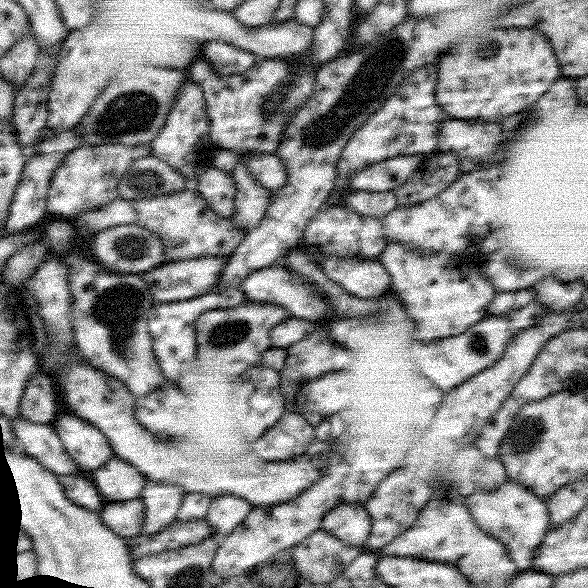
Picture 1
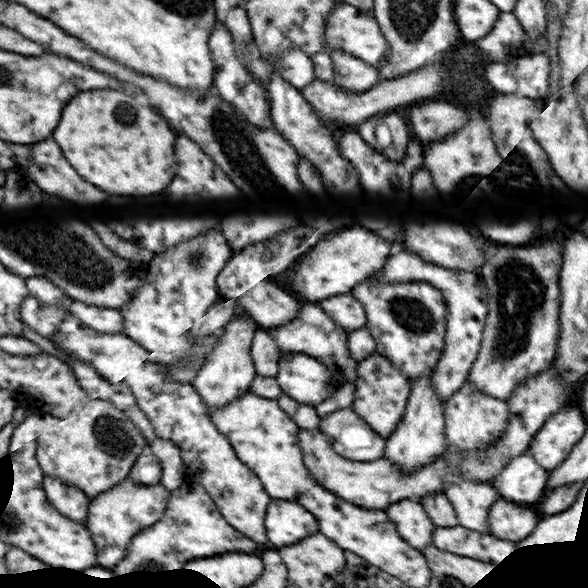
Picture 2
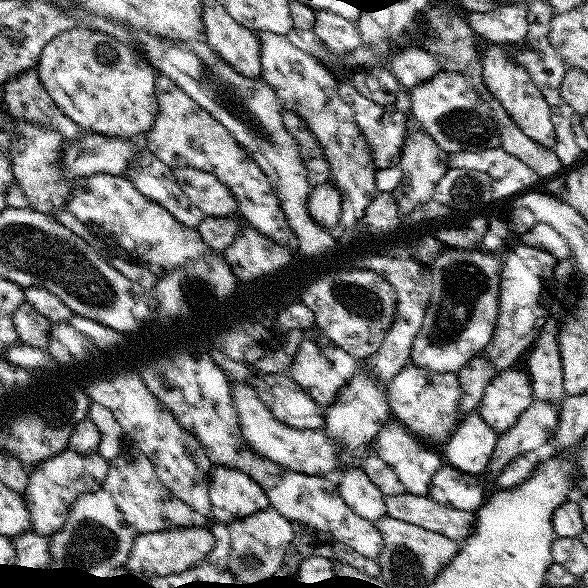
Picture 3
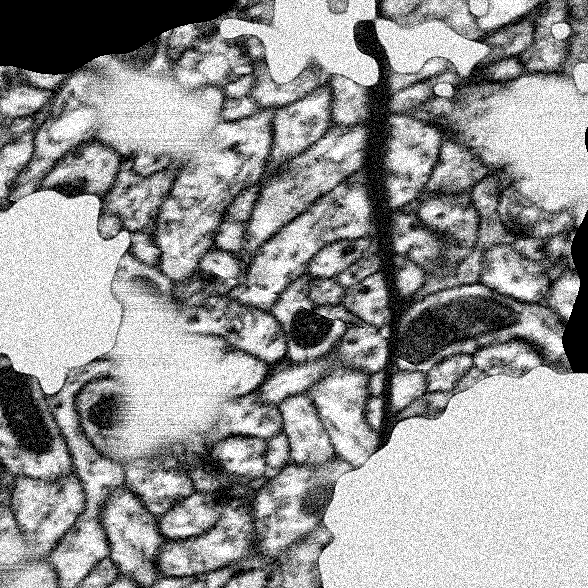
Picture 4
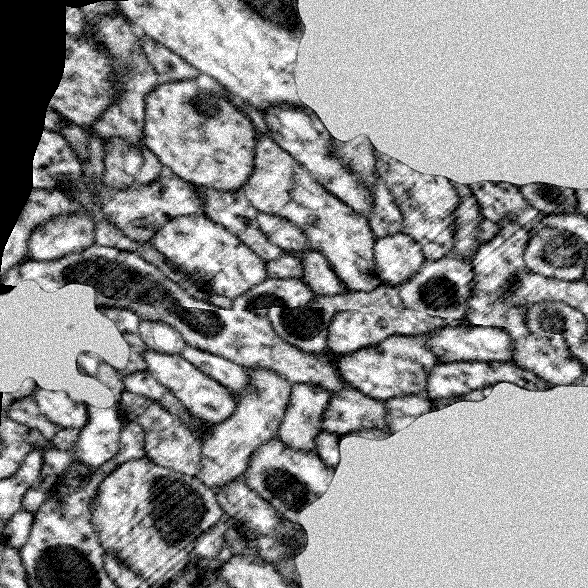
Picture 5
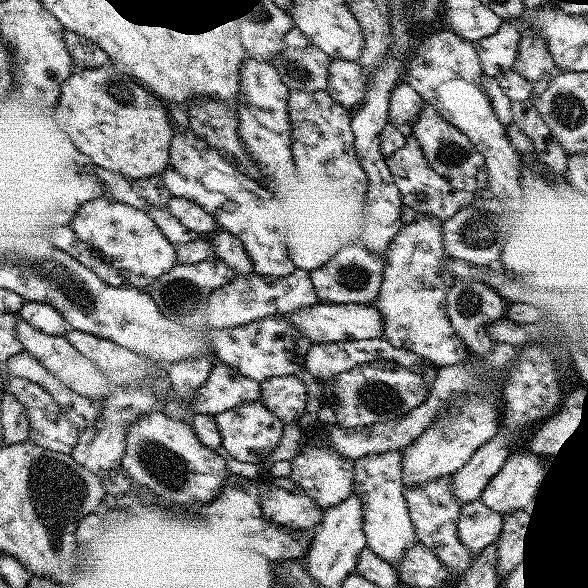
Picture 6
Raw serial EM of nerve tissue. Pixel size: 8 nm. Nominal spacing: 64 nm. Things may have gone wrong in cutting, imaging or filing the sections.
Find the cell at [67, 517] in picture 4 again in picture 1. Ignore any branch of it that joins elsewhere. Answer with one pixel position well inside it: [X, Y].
[166, 411]

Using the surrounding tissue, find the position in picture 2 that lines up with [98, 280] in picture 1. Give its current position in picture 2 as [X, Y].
[539, 252]

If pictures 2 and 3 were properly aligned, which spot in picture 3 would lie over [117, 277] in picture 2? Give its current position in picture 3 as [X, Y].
[116, 295]

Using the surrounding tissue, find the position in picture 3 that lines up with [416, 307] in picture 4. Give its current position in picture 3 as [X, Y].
[78, 238]

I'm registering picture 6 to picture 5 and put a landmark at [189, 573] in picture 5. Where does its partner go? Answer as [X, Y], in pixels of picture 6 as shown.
[71, 553]

